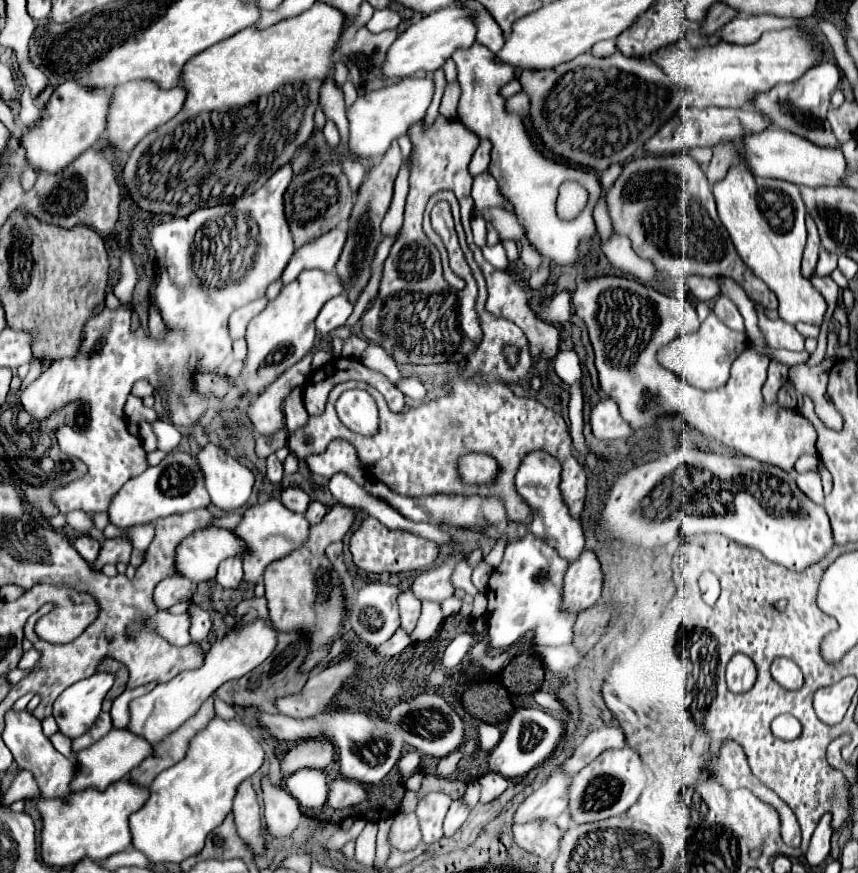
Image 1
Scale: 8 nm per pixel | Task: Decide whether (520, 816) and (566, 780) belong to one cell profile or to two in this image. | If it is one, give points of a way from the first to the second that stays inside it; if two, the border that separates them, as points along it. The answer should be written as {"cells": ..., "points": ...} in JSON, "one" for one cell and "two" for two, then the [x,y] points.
{"cells":"one","points":[[528,810]]}

